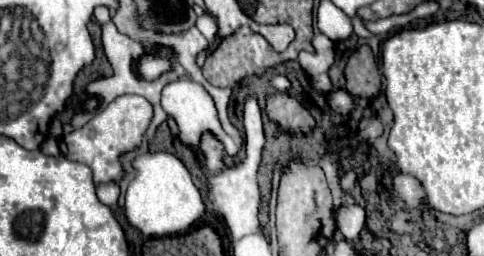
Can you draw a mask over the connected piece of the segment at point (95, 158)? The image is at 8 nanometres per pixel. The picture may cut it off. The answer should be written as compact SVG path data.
M124 94L110 102L102 112L94 114L94 118L80 130L70 132L60 140L60 150L68 160L86 164L94 174L94 184L114 182L120 184L126 176L122 166L124 154L140 148L142 138L152 122L152 104L144 96Z

